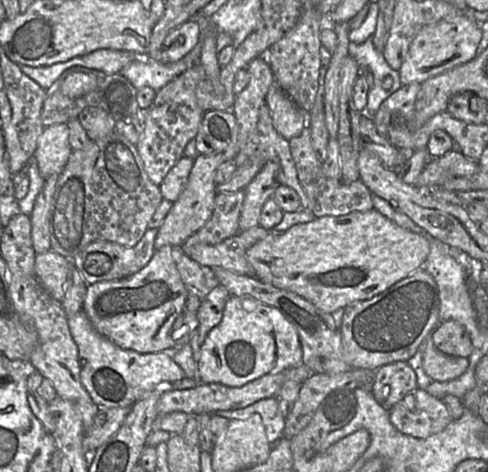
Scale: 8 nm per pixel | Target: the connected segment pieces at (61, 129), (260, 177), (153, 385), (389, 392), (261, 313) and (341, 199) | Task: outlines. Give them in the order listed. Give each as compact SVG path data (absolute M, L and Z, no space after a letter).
M67 123L55 124L44 129L38 139L34 158L40 175L47 179L53 174L61 174L72 153L69 143Z
M268 161L254 179L244 188L245 198L239 217L239 230L259 226L259 218L266 200L273 197L277 182L278 164Z
M83 310L67 316L67 322L78 347L81 383L100 408L131 407L145 394L186 377L183 369L168 354L170 350L139 353L123 349L99 333Z
M407 361L385 364L374 372L372 394L387 410L417 387L416 373Z
M231 295L221 322L210 330L201 346L198 378L202 383L241 387L265 374L302 362L302 348L295 326L271 305L253 297Z
M309 123L304 126L298 136L289 140L289 144L298 179L308 196L309 208L314 216L340 216L352 211L366 211L374 208L372 192L361 179L351 183L344 183L339 179L329 178L324 174L323 163L318 159L312 147Z

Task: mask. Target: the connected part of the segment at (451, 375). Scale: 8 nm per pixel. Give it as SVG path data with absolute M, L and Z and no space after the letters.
M426 337L422 366L426 374L435 381L448 381L462 375L469 365L468 357L445 354L434 344L432 337Z

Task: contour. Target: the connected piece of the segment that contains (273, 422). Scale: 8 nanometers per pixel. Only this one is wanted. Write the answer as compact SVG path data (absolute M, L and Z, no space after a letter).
M273 397L261 399L247 407L236 410L219 410L212 415L218 415L227 419L246 420L254 413L262 418L267 440L270 444L276 443L283 437L285 418L283 417L277 399Z

